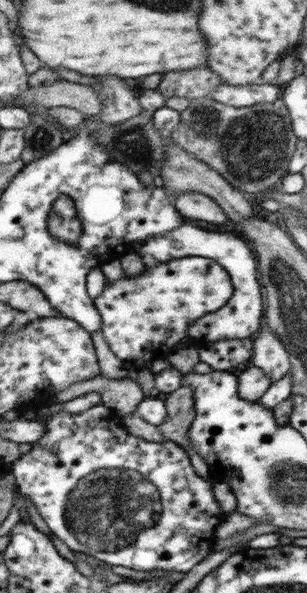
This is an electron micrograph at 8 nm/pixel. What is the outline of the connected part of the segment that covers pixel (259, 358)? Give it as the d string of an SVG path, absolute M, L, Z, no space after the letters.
M268 326L260 327L258 336L252 339L252 366L261 368L269 376L271 384L283 377L290 368L290 353Z

